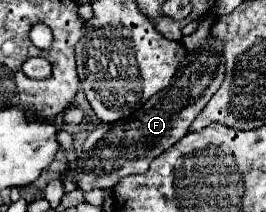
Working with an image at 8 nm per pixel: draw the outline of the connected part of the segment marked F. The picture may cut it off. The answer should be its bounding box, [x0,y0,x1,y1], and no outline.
[61,34,225,192]

